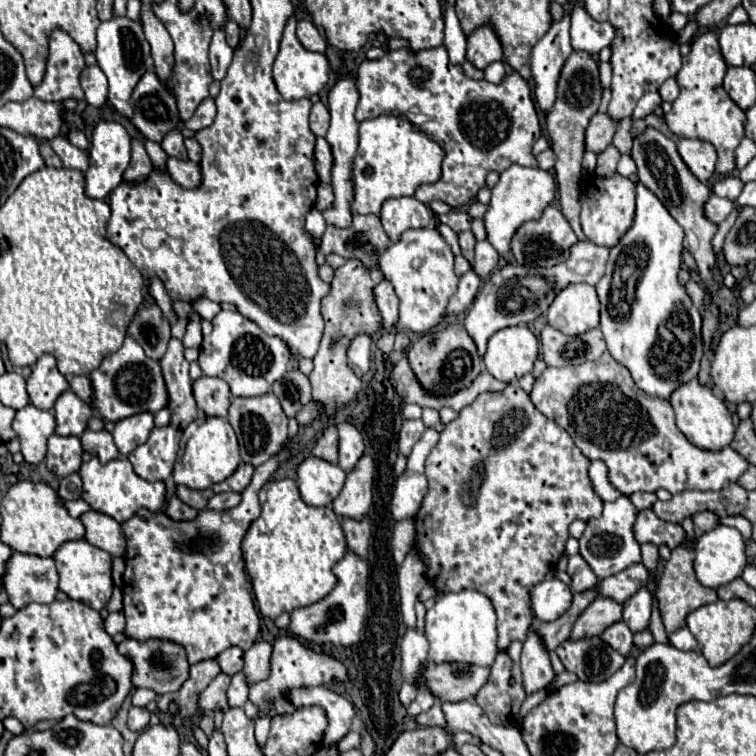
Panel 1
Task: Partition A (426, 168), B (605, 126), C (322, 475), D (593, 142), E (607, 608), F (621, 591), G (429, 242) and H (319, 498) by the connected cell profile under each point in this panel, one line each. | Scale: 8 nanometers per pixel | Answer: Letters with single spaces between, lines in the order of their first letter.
A
B D
C H
E
F
G

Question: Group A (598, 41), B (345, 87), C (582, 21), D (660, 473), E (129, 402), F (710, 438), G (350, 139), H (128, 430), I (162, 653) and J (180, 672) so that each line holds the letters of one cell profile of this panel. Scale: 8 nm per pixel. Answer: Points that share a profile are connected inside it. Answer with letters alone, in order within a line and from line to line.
A C
B G
D
E
F
H
I J

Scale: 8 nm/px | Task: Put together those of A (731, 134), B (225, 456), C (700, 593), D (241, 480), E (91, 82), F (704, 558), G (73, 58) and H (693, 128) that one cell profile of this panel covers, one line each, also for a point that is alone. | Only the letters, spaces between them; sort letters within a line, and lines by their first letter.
A H
B
C
D
E
F
G

